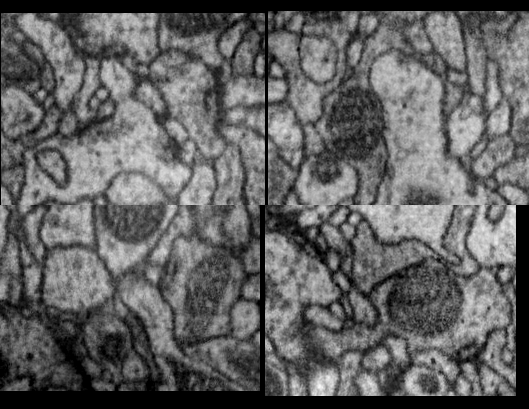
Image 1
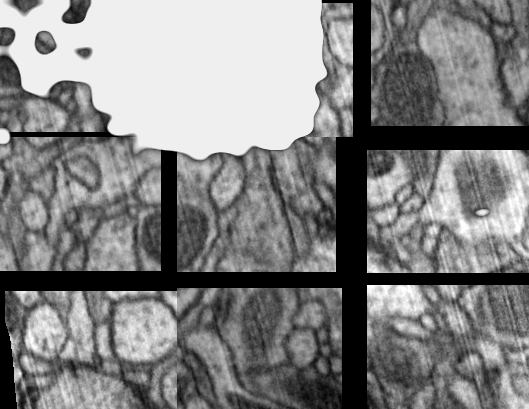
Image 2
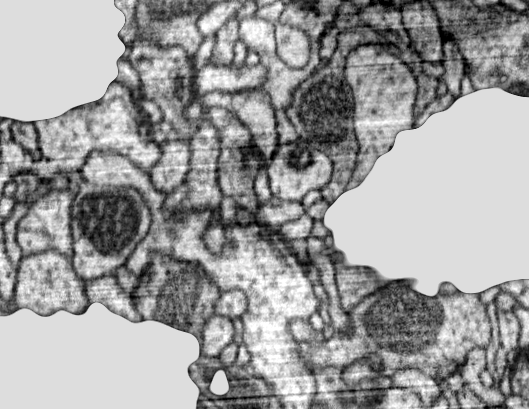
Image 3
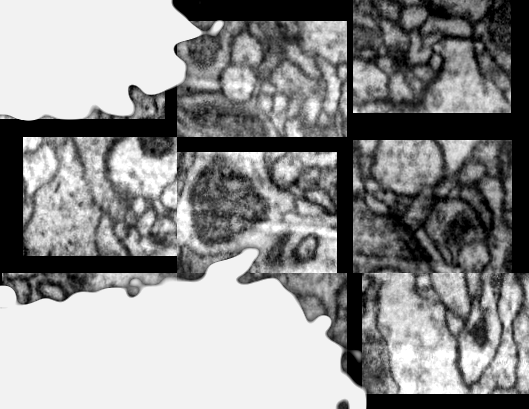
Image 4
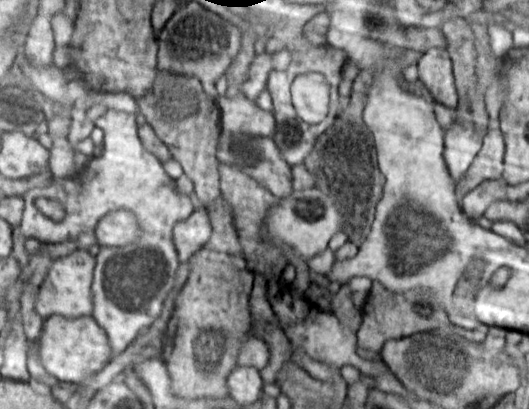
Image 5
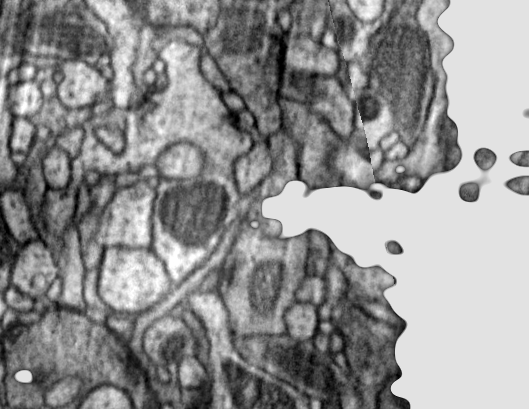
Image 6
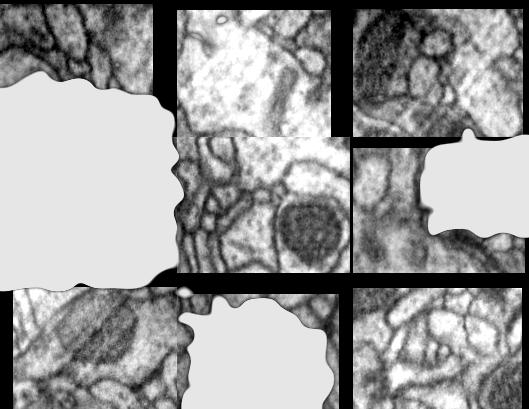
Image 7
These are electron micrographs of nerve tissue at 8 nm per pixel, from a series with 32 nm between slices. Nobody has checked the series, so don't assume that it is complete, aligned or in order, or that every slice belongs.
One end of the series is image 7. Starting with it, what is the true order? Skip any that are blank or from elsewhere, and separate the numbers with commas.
7, 3, 1, 2, 6, 5, 4

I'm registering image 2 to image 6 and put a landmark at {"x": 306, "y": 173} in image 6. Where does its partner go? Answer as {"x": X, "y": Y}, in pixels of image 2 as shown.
{"x": 280, "y": 183}

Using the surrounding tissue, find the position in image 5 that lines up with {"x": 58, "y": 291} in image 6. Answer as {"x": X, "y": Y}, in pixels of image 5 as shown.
{"x": 2, "y": 362}

